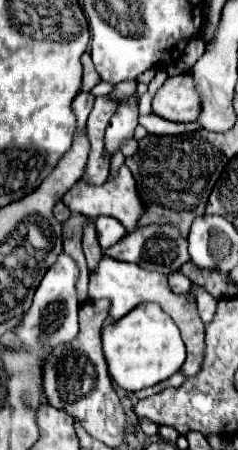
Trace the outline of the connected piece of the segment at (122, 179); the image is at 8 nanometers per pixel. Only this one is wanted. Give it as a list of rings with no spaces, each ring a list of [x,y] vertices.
[[[123,164],[117,172],[117,176],[109,176],[103,184],[93,186],[85,180],[79,180],[65,196],[63,196],[63,204],[71,210],[71,212],[79,212],[87,218],[97,218],[97,216],[113,216],[117,218],[125,230],[135,230],[137,228],[137,220],[139,214],[143,214],[143,204],[139,202],[139,196],[135,194],[135,180],[131,178],[131,172],[127,170],[127,166]]]

